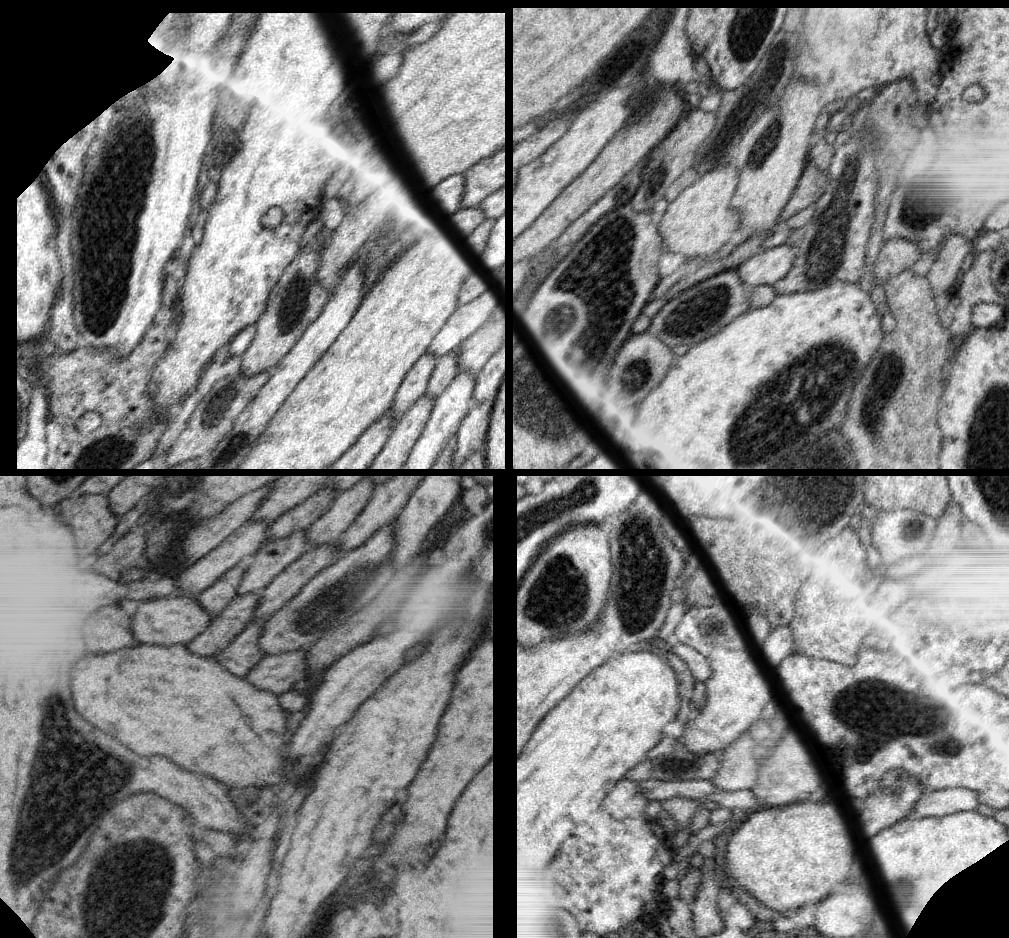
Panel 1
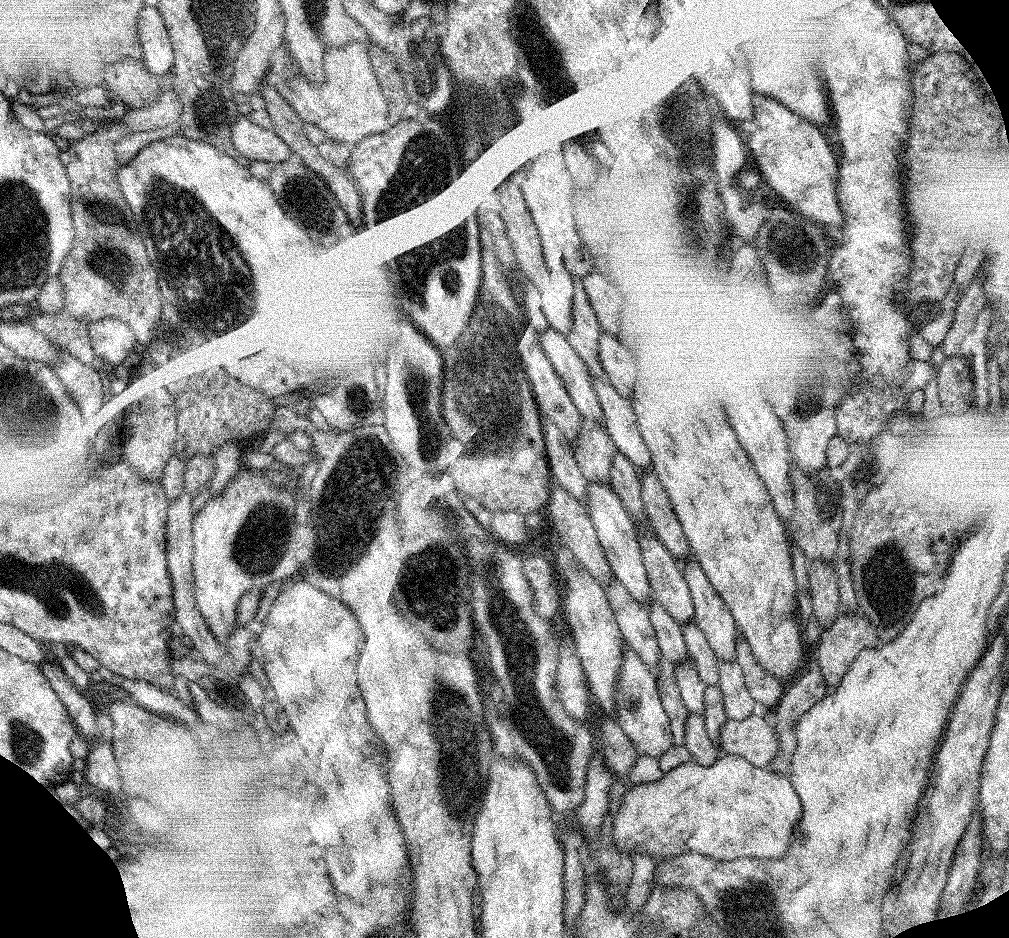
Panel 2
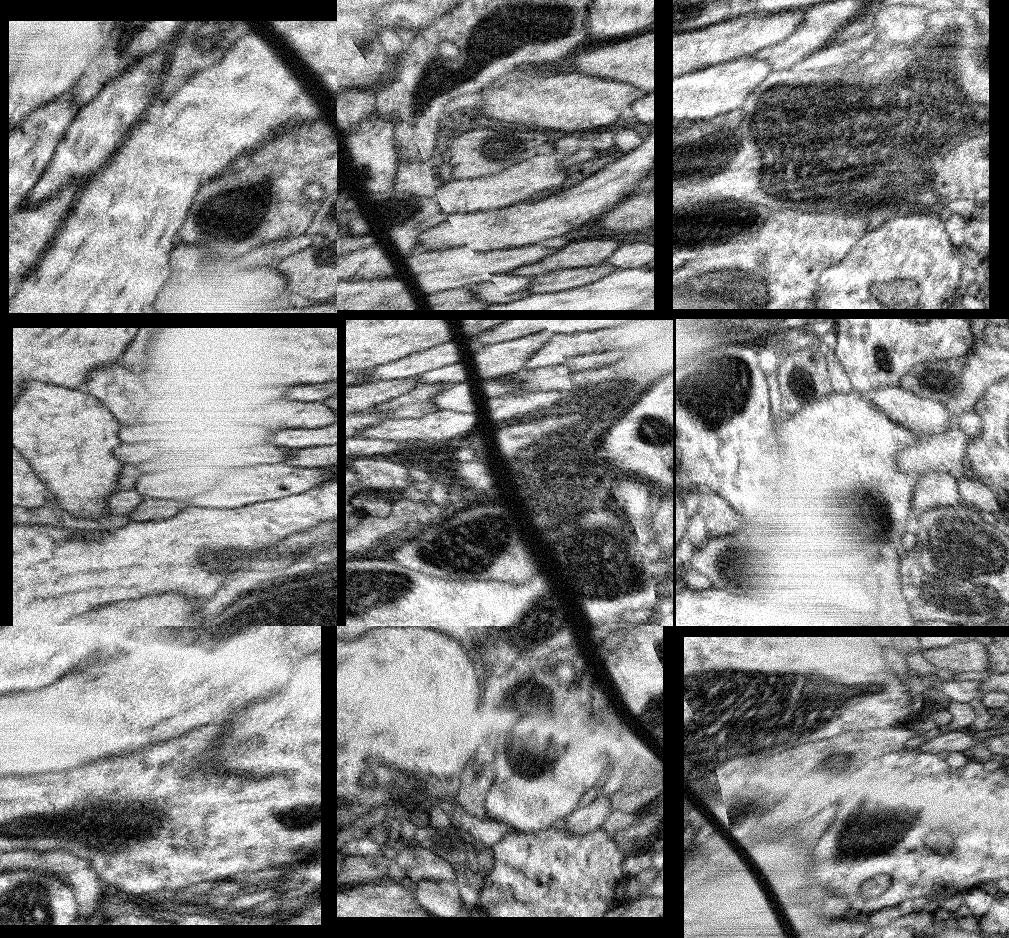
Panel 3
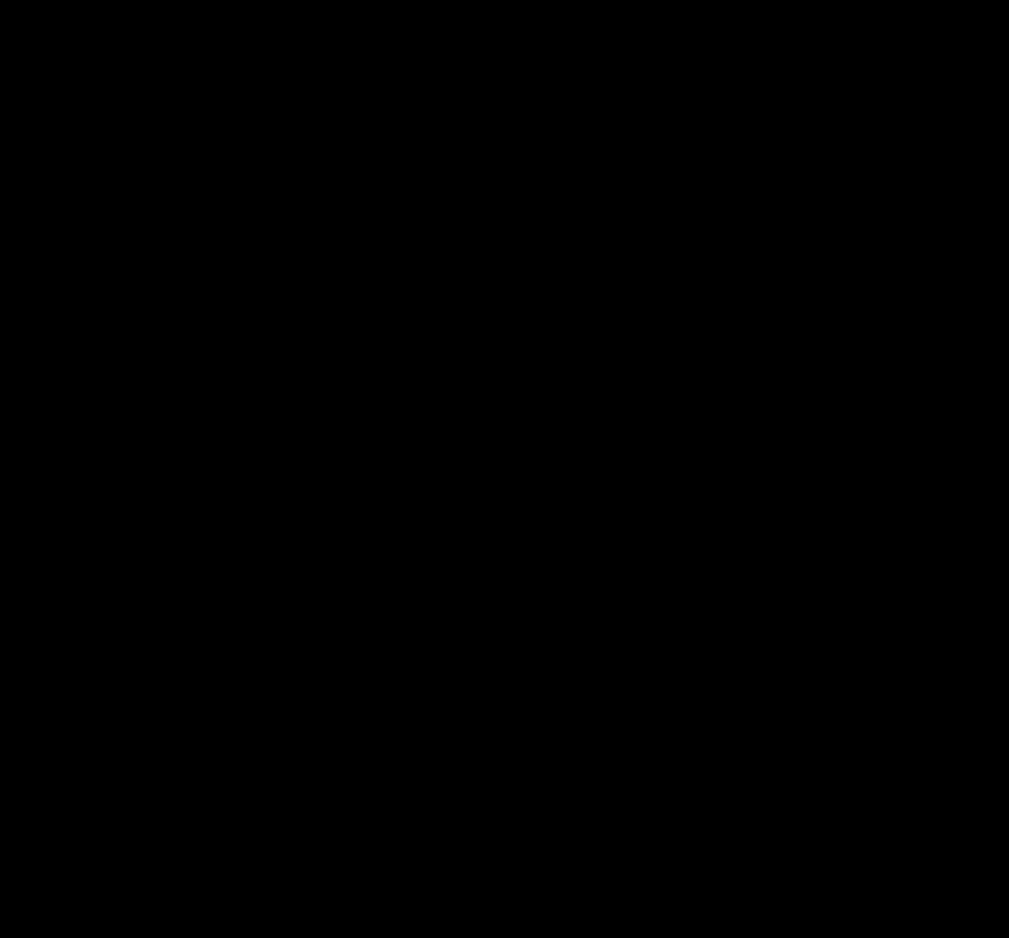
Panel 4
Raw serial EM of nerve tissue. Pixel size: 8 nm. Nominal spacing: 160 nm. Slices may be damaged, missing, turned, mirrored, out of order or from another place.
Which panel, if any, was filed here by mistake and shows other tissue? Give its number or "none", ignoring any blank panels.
none

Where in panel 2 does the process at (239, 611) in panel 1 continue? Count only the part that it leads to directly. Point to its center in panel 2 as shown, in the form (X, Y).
(702, 751)

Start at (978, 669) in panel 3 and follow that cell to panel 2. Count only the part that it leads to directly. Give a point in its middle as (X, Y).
(127, 79)

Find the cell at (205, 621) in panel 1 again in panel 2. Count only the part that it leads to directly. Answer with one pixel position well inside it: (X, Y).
(752, 738)

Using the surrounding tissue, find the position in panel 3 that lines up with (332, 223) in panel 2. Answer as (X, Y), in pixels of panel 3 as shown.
(707, 555)

